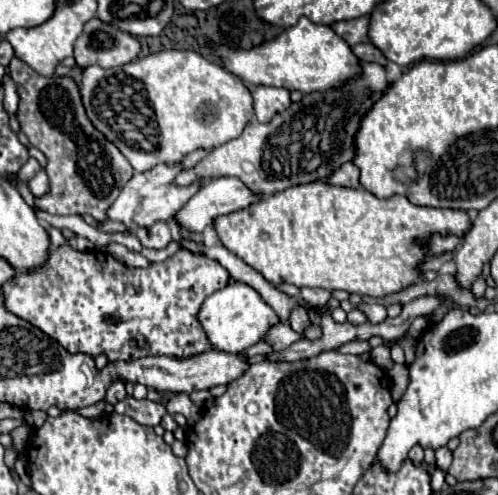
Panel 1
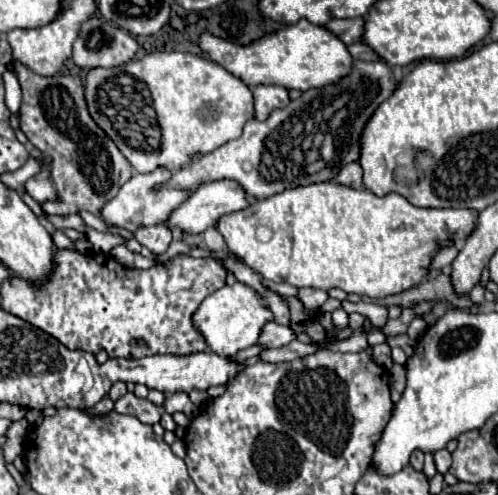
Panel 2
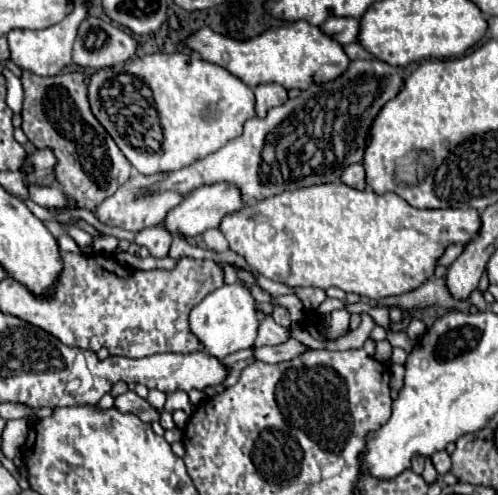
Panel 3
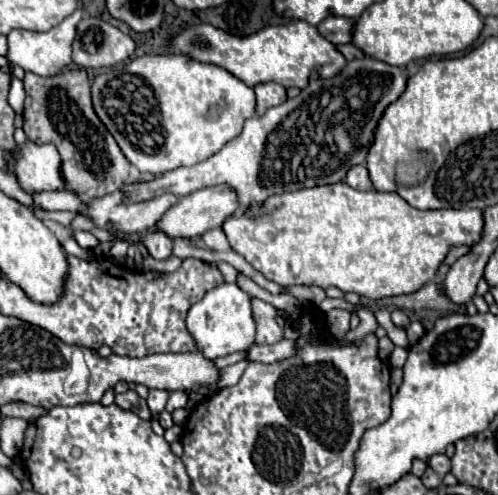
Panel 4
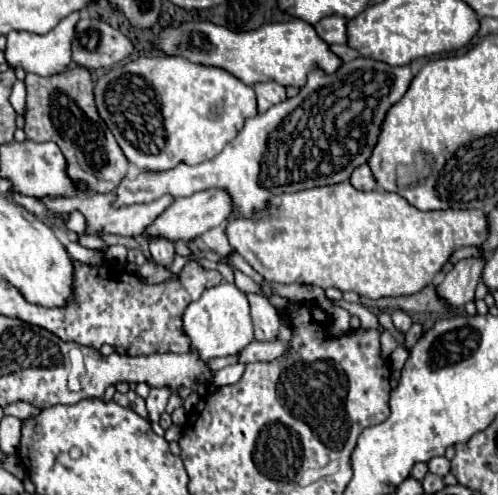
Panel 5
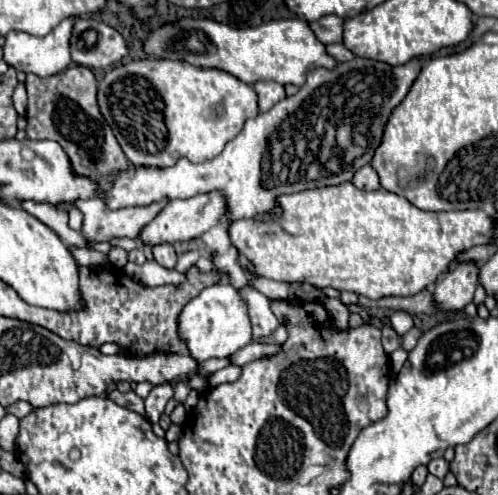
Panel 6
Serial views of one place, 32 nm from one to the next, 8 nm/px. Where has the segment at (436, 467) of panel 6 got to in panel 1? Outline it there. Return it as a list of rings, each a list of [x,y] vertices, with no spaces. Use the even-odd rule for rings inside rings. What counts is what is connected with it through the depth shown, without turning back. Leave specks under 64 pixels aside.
[[[446,446],[438,448],[436,450],[436,466],[442,468],[442,470],[446,470],[450,464],[452,464],[452,452]]]

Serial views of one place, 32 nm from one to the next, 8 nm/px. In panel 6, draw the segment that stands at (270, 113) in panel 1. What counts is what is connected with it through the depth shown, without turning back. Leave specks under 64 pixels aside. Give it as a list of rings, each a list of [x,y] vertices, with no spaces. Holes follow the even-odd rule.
[[[256,82],[254,90],[258,94],[258,108],[260,108],[260,112],[266,112],[276,102],[280,102],[280,100],[286,98],[284,86],[276,84],[276,82]]]

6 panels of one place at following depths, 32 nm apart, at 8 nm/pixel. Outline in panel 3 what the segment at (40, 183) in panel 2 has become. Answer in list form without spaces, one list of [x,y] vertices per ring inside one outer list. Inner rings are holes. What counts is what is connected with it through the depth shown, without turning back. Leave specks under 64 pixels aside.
[[[28,182],[28,194],[30,198],[44,206],[44,208],[64,208],[64,206],[70,206],[72,202],[60,192],[60,188],[56,186],[50,186],[50,184],[34,184],[34,182]]]

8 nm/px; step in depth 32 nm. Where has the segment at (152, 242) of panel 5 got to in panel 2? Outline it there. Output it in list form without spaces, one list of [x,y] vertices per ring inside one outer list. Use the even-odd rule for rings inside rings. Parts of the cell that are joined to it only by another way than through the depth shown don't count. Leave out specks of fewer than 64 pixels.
[[[154,224],[154,226],[148,226],[148,228],[138,228],[134,232],[134,238],[142,246],[146,246],[148,250],[160,254],[172,242],[172,232],[170,232],[170,228],[166,224]]]

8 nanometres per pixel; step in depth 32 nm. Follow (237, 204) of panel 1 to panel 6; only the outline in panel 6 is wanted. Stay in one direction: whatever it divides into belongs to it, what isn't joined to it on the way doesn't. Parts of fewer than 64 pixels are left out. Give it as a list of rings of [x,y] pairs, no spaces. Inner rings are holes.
[[[206,192],[206,194],[196,194],[192,198],[186,200],[170,200],[168,206],[150,222],[142,228],[140,238],[142,242],[146,242],[148,246],[152,244],[160,244],[160,242],[186,242],[186,240],[194,240],[198,236],[202,236],[206,230],[210,230],[212,226],[220,224],[224,218],[228,216],[228,204],[226,198],[220,192]]]

